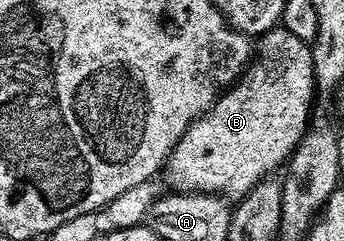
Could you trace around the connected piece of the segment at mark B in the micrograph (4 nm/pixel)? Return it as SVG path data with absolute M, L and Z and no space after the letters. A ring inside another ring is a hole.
M276 26L269 29L268 32L263 33L258 37L257 47L253 52L253 59L247 66L246 72L223 93L222 96L216 100L212 108L204 112L199 119L194 120L193 123L185 130L185 134L177 142L175 149L171 151L171 155L167 158L165 165L165 173L167 172L168 189L174 190L176 193L186 192L207 192L216 193L224 198L241 198L249 190L253 190L253 186L257 186L257 182L268 179L272 174L284 167L287 161L291 159L293 150L301 142L303 135L307 132L307 126L311 122L311 114L313 111L313 103L311 99L316 99L317 93L315 90L315 74L313 72L313 58L311 57L312 45L301 42L301 38L297 38L294 34L289 34L289 30L285 30L281 26Z

